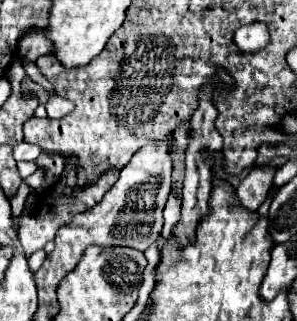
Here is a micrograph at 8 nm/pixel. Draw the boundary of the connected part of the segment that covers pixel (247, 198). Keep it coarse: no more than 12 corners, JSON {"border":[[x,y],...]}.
{"border":[[253,166],[237,186],[237,198],[257,210],[269,194],[277,168]]}

